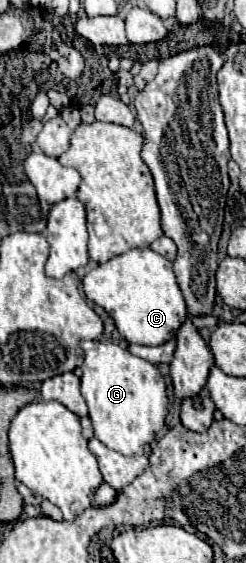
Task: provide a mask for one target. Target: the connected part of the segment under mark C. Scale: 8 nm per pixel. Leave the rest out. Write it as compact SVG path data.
M150 248L130 250L106 264L98 264L84 276L82 288L88 300L102 306L114 318L118 332L128 344L160 346L176 336L188 314L172 262Z

